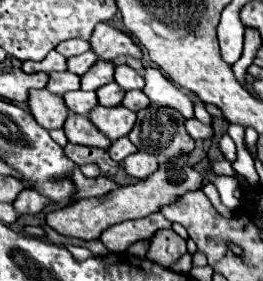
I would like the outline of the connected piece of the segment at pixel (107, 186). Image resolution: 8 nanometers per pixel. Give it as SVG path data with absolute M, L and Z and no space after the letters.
M78 167L72 171L72 179L74 179L76 187L78 187L78 199L104 195L104 193L114 191L116 187L120 187L116 181L108 179L106 175L98 175L98 177L94 177L94 179L88 179L88 177L82 175L82 171L80 171Z

